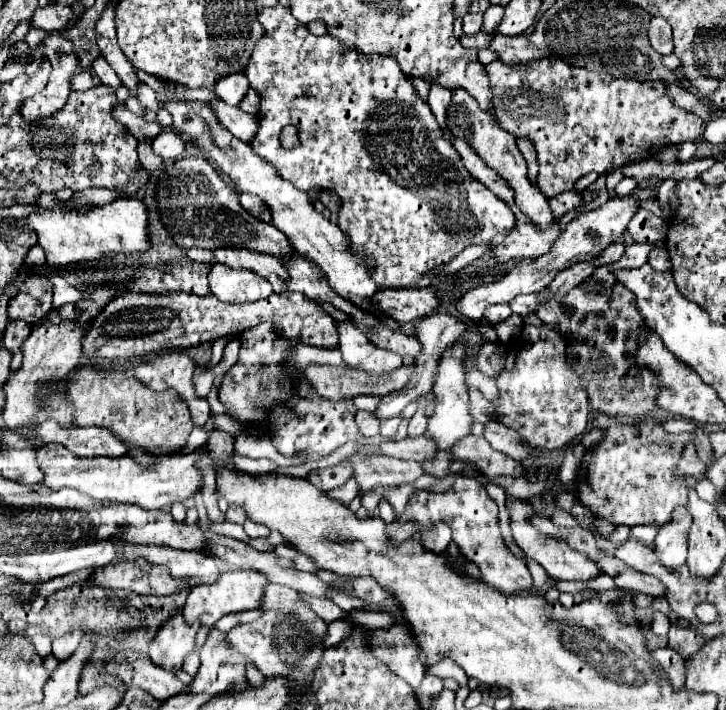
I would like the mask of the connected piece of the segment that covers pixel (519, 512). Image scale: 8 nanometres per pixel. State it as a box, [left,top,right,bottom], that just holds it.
[506,497,600,583]

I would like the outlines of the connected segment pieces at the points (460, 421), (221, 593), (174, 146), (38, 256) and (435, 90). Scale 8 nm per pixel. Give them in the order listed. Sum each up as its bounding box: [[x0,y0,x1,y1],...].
[[420,339,474,479],[182,571,266,627],[152,131,186,159],[23,244,45,265],[428,85,452,125]]

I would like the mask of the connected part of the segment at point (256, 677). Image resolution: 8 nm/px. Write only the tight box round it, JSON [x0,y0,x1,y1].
[245,659,265,687]

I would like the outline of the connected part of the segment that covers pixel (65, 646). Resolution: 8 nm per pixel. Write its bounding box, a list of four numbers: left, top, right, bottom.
[52,627,84,659]

